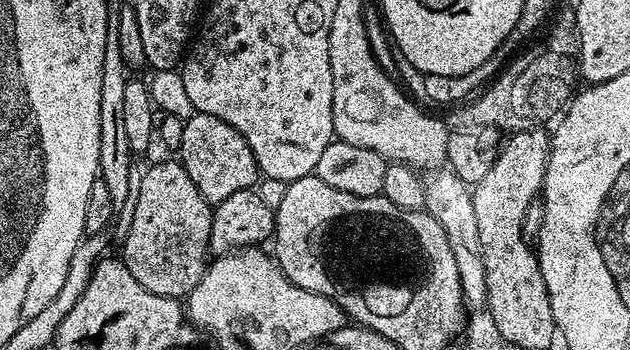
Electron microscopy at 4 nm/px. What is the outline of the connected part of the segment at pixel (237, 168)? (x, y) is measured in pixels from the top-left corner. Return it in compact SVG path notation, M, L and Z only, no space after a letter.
M194 112L185 121L179 160L187 175L191 175L191 183L199 187L199 195L214 207L227 199L227 195L235 195L235 191L253 189L259 180L255 155L251 147L247 147L247 139L243 139L235 127L223 123L223 119L215 119L215 115Z

